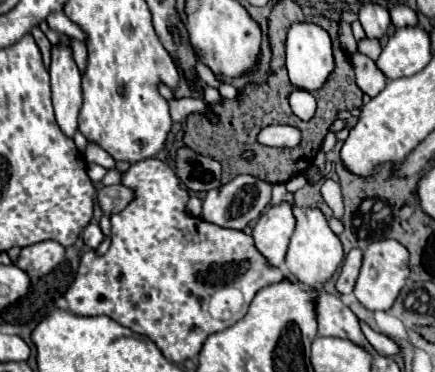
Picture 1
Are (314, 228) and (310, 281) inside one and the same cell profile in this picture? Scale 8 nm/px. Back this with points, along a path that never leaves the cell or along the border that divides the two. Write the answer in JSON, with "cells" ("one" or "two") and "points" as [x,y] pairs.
{"cells":"one","points":[[314,254]]}

